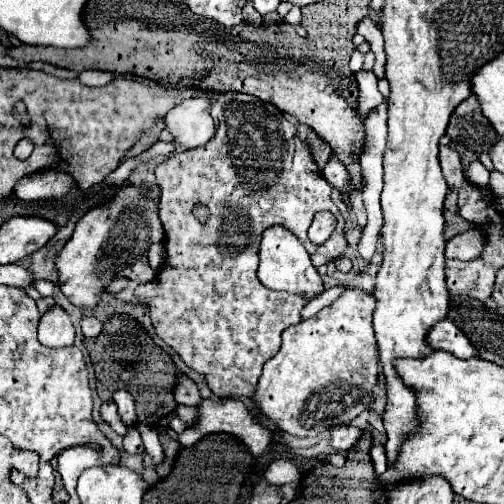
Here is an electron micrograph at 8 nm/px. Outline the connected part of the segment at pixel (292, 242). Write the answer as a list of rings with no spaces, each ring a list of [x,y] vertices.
[[[282,226],[268,228],[268,230],[262,234],[258,280],[260,280],[266,288],[300,294],[300,296],[306,296],[308,300],[312,300],[312,298],[316,298],[316,296],[320,296],[320,294],[324,292],[324,282],[322,282],[320,274],[316,272],[316,268],[312,266],[306,248],[302,246],[302,242],[300,242],[292,232],[288,232],[288,230],[282,228]]]

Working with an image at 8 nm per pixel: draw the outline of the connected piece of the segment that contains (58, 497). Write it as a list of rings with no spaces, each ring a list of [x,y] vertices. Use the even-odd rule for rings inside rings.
[[[54,458],[54,460],[52,460],[52,466],[55,469],[55,480],[56,481],[55,481],[55,486],[54,486],[52,497],[55,502],[60,503],[60,502],[67,501],[69,498],[69,495],[67,491],[65,490],[61,476],[57,471],[57,465],[58,465],[57,459]]]

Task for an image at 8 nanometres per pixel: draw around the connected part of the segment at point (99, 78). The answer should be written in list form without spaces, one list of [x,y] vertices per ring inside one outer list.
[[[86,70],[80,74],[80,82],[86,84],[86,86],[104,86],[108,82],[114,80],[114,74],[112,72],[98,72],[98,70]]]

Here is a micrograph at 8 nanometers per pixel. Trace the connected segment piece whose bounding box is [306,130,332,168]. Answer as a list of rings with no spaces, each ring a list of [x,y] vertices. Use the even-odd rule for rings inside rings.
[[[308,130],[308,134],[306,134],[306,144],[308,144],[308,150],[310,150],[314,162],[316,162],[320,168],[324,168],[326,162],[330,160],[330,156],[332,156],[330,146],[324,144],[312,130]]]

